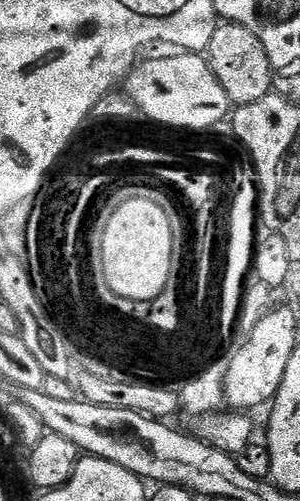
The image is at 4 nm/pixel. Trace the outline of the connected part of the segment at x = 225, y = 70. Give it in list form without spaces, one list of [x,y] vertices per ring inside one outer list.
[[[229,21],[216,25],[213,40],[209,40],[205,57],[213,76],[217,76],[217,84],[225,88],[225,96],[229,96],[232,107],[257,104],[257,100],[272,93],[273,75],[269,55],[265,53],[265,44],[261,44],[261,40],[257,40],[256,34],[249,32],[249,28]]]

